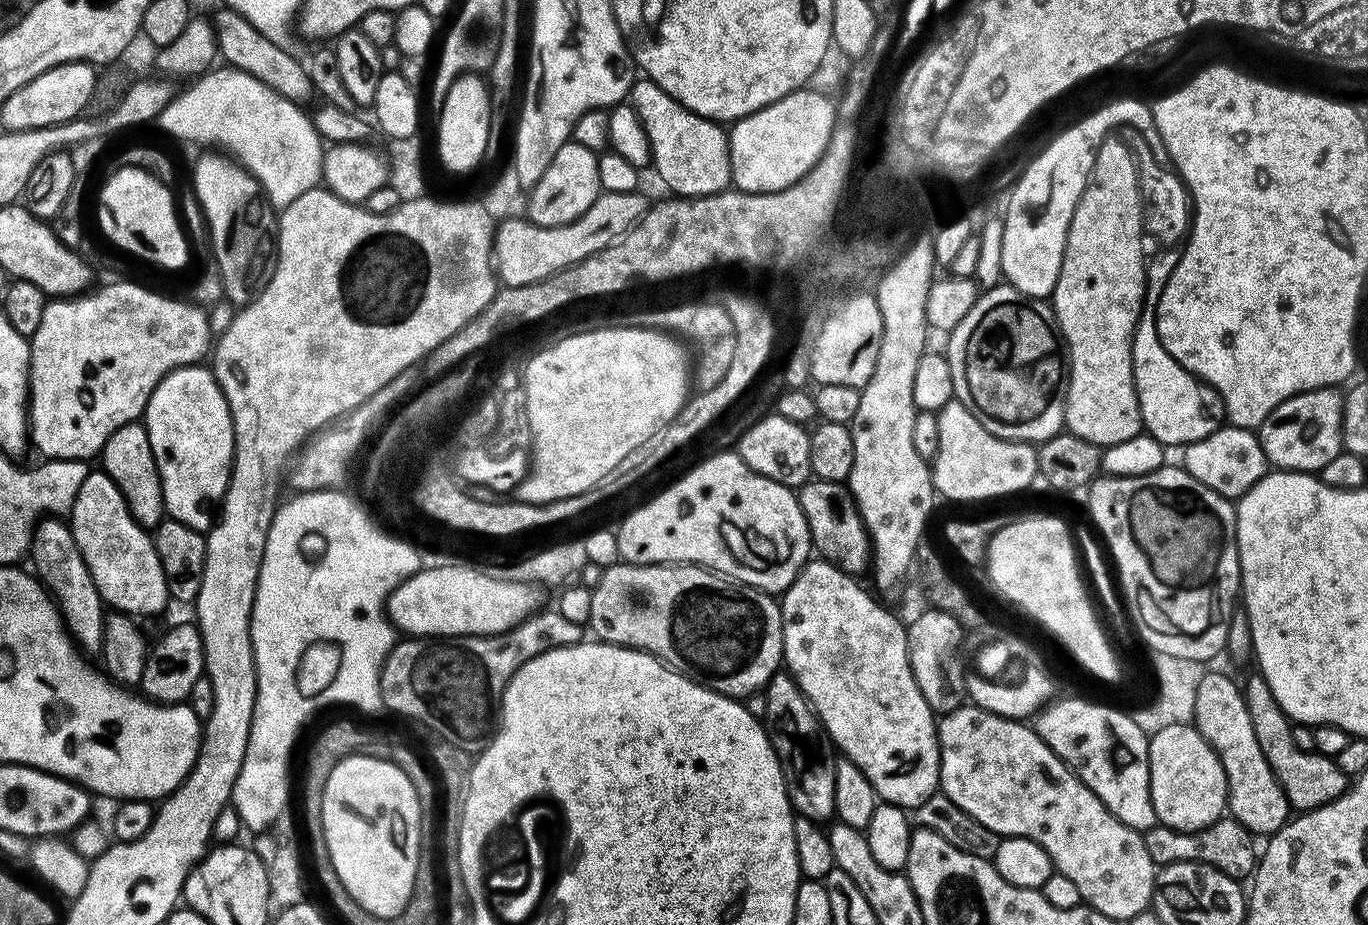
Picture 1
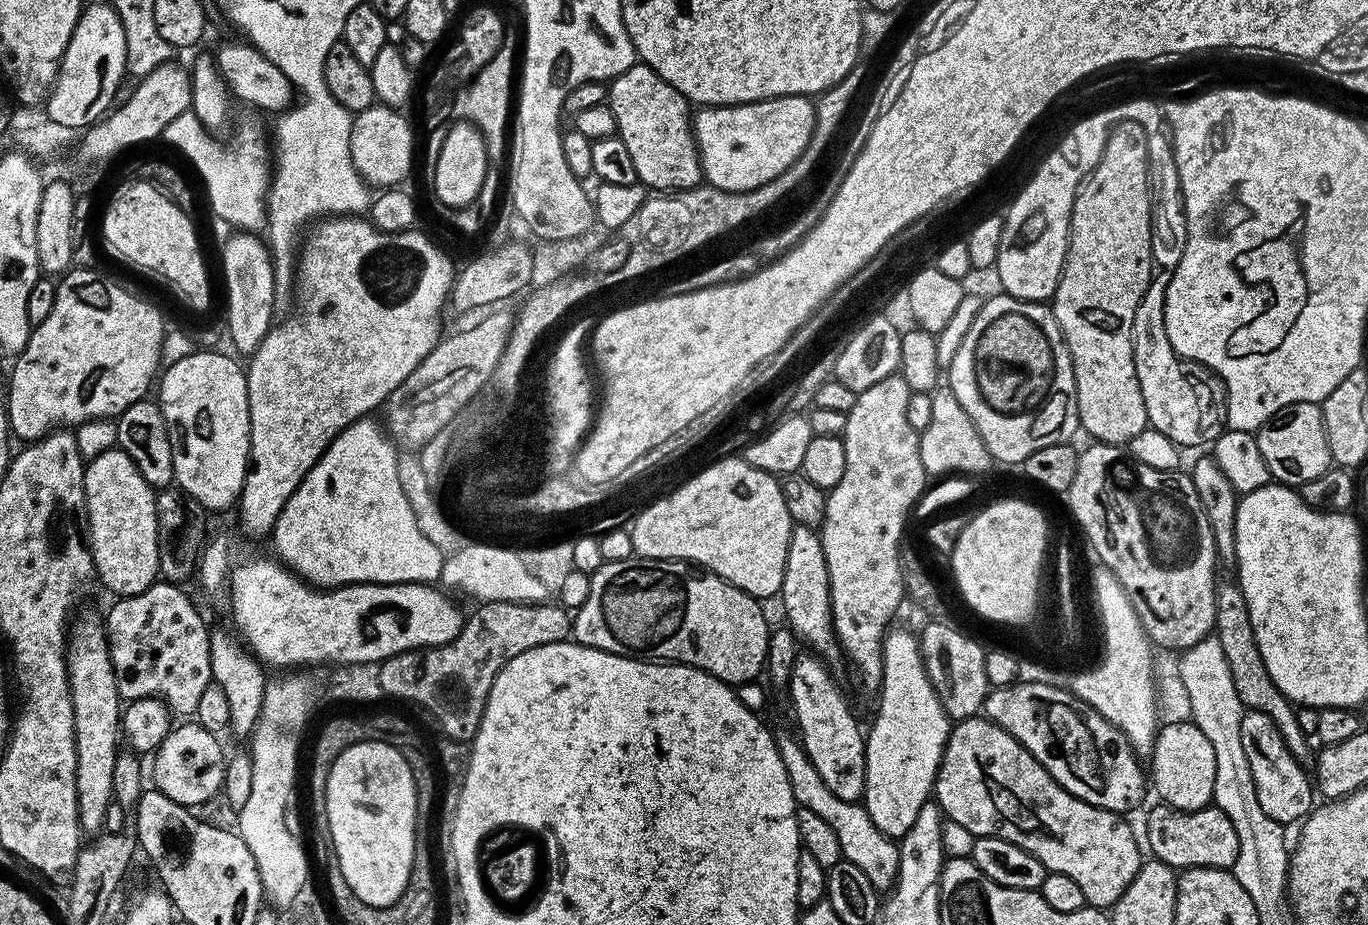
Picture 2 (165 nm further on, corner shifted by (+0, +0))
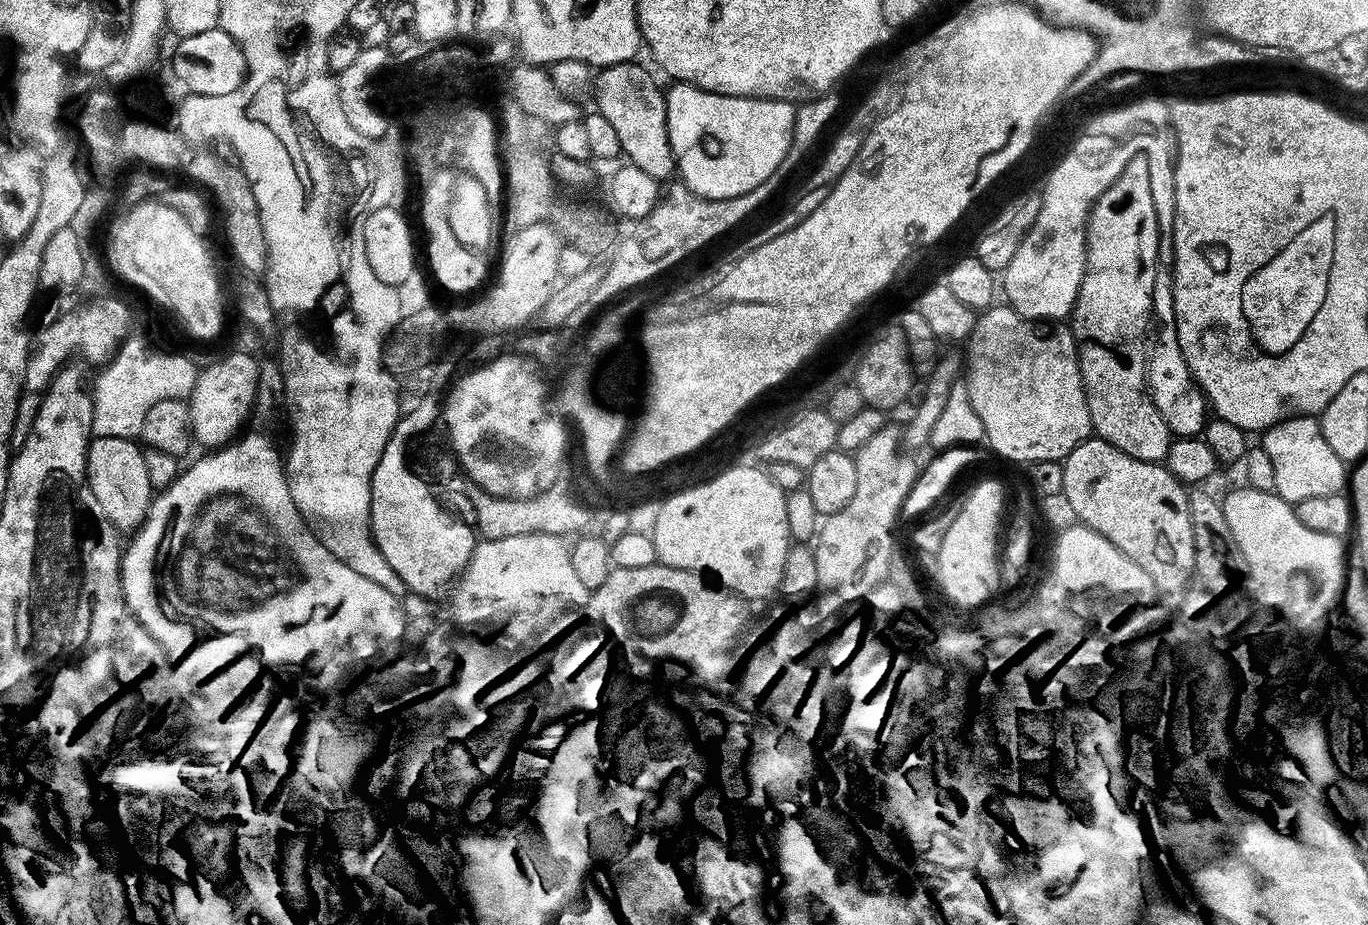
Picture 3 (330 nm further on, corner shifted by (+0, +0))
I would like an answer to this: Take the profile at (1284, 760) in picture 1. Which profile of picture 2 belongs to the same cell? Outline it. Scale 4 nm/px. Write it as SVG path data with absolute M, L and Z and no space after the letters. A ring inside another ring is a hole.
M1221 579L1216 585L1214 635L1222 642L1222 650L1226 650L1226 658L1230 662L1230 678L1234 678L1234 690L1238 690L1238 698L1245 709L1268 715L1276 723L1283 747L1295 757L1303 758L1308 752L1309 737L1305 736L1302 726L1298 726L1296 708L1292 701L1285 698L1278 686L1274 686L1274 678L1270 678L1266 662L1262 662L1262 654L1258 650L1250 622L1248 599L1242 594L1235 579Z

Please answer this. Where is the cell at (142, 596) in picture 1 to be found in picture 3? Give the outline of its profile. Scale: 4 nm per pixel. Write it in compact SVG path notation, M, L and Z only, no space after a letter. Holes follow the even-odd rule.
M95 437L88 445L84 462L86 492L99 519L105 525L113 524L118 531L125 534L140 527L147 515L148 503L154 495L154 485L146 470L144 453L145 449L132 438Z

